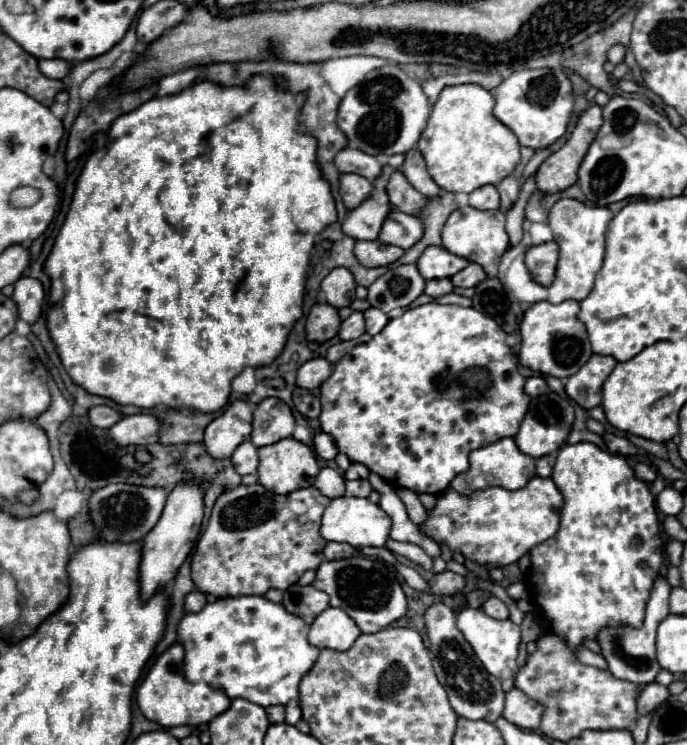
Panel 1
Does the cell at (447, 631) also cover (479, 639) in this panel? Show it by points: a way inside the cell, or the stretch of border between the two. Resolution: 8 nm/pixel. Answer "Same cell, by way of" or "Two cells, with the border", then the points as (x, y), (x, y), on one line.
Two cells, with the border (456, 615), (457, 628), (463, 633), (465, 640), (471, 645), (471, 648), (475, 651), (477, 658), (483, 663), (487, 672), (494, 676)

